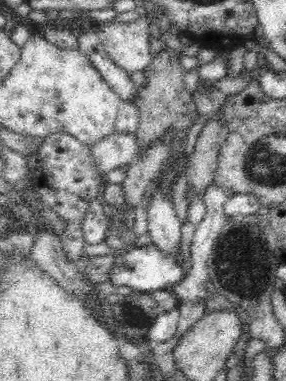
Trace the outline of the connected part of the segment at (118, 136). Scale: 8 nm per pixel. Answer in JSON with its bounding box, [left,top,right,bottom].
[91,132,138,179]

